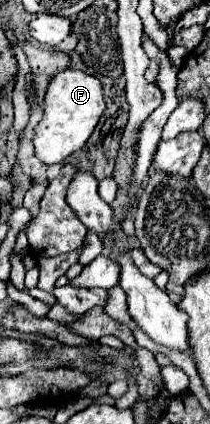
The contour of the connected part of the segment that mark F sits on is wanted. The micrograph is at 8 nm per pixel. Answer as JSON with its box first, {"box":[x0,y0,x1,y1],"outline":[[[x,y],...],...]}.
{"box":[35,69,105,165],"outline":[[[67,69],[55,75],[49,83],[45,97],[45,117],[37,125],[37,135],[35,135],[37,157],[45,165],[63,163],[71,153],[79,151],[87,143],[103,111],[105,111],[103,85],[97,77],[75,69]]]}

